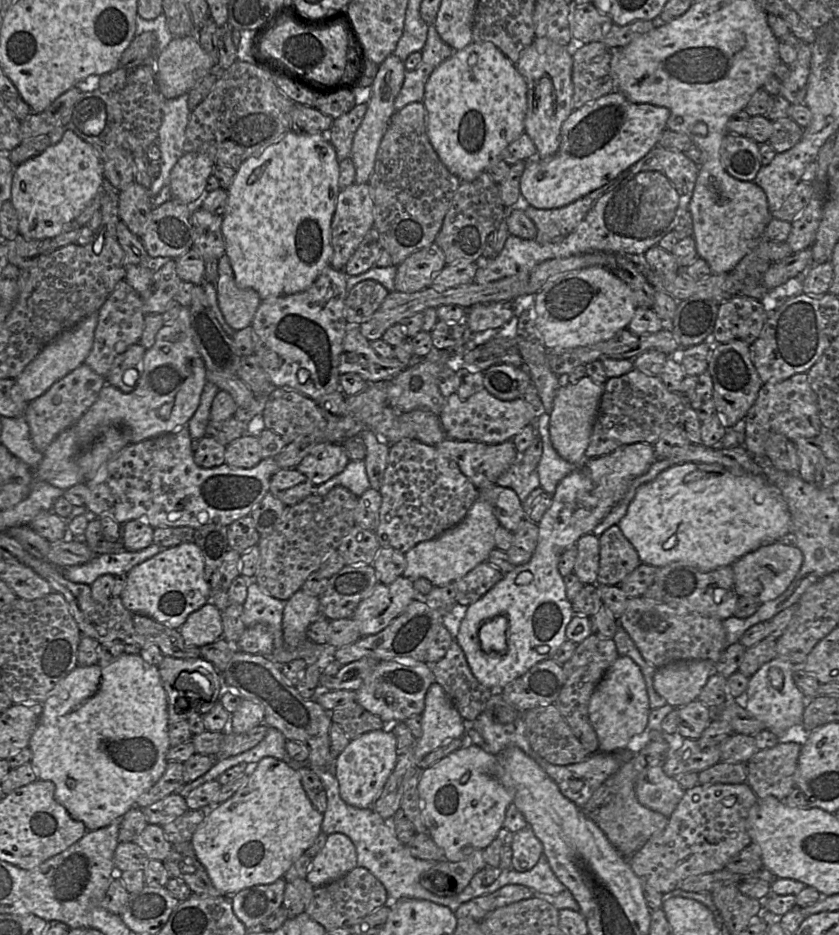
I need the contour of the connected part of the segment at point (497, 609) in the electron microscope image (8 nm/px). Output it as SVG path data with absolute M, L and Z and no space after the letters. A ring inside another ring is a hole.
M637 442L613 452L584 459L557 485L552 504L538 523L538 543L531 559L504 574L485 595L468 606L455 640L463 650L468 665L485 687L493 693L525 674L537 663L552 659L566 640L566 628L575 613L567 599L563 576L558 570L560 554L577 540L592 533L612 508L625 496L632 481L645 474L659 460L653 444ZM505 616L508 621L505 652L486 653L481 649L479 630L489 620Z

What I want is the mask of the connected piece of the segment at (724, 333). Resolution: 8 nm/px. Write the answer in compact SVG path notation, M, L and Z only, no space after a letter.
M736 295L719 305L711 341L714 344L741 341L751 345L767 318L768 311L759 300Z

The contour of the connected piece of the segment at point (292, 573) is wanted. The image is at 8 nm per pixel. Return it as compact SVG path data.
M336 486L324 496L312 494L298 504L286 506L280 523L258 542L260 559L255 574L258 586L284 601L301 589L308 576L337 550L342 538L356 525L354 511L358 499L347 488Z

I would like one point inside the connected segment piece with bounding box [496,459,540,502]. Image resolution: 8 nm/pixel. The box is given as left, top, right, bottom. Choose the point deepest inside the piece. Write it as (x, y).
(519, 477)

